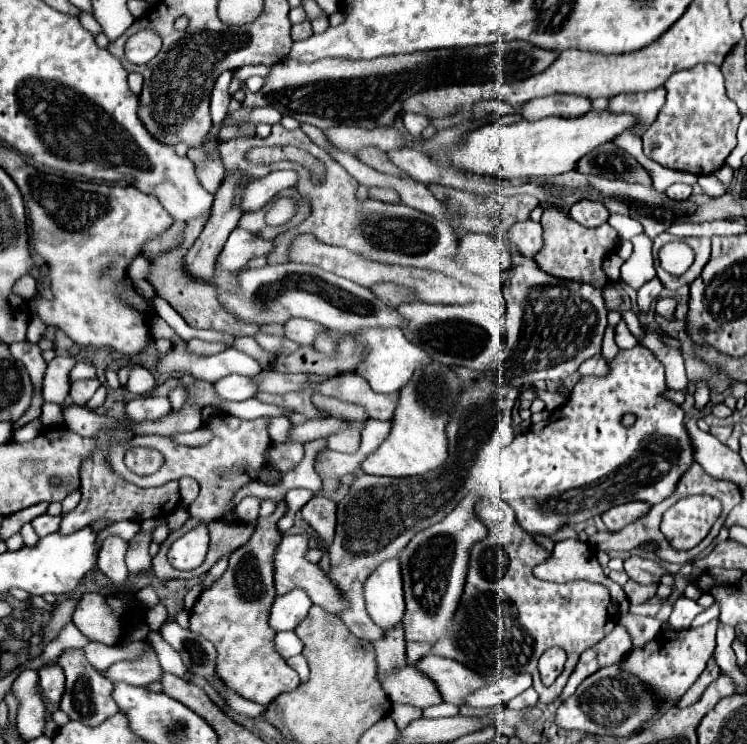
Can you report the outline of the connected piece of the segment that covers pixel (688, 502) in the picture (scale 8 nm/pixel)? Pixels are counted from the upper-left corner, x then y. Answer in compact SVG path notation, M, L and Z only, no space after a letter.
M685 497L663 515L660 529L675 549L691 549L706 537L721 510L715 497Z

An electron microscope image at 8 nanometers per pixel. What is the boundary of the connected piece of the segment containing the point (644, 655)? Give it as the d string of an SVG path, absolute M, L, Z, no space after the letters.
M717 619L709 621L697 629L679 629L679 631L663 631L655 641L647 645L645 651L631 649L623 661L623 669L627 673L637 675L643 683L647 683L663 701L663 705L675 703L705 671L705 665L715 649L715 629Z

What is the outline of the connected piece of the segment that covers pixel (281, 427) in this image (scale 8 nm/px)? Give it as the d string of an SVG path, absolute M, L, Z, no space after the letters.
M273 417L269 421L269 435L275 443L291 441L291 421L287 417Z

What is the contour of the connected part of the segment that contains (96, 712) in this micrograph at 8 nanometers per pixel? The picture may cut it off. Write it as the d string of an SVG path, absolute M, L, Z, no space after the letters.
M65 649L59 657L59 665L65 671L67 677L67 687L65 693L61 697L61 709L77 721L83 721L85 725L99 725L103 723L107 717L115 715L119 711L117 703L113 701L111 693L113 693L113 683L109 679L105 679L87 659L85 659L85 651L83 649Z

